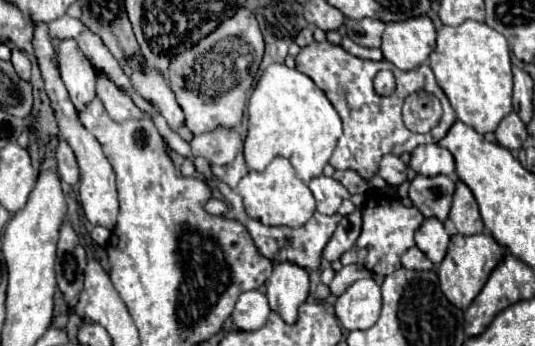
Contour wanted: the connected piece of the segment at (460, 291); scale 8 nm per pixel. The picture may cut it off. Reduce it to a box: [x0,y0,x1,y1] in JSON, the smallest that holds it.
[437,233,505,311]

